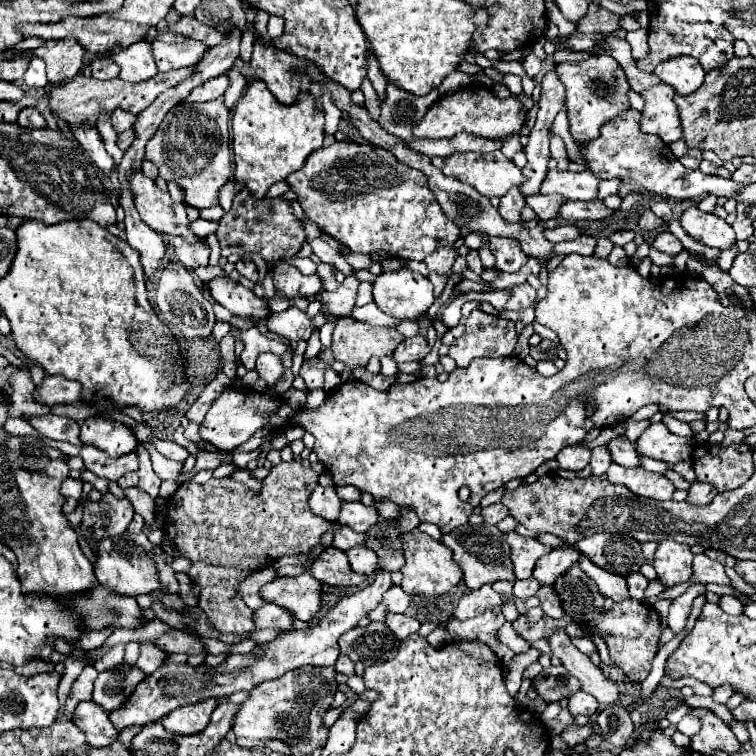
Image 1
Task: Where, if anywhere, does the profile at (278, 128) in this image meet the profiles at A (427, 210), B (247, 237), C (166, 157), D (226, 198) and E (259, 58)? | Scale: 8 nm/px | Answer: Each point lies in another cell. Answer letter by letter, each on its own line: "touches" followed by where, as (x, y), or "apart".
A: touches (303, 163)
B: touches (251, 194)
C: touches (230, 145)
D: touches (238, 182)
E: touches (275, 96)

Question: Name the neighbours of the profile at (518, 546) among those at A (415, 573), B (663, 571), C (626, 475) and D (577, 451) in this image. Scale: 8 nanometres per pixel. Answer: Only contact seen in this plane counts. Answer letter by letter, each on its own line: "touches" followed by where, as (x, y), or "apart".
A: apart
B: apart
C: apart
D: apart

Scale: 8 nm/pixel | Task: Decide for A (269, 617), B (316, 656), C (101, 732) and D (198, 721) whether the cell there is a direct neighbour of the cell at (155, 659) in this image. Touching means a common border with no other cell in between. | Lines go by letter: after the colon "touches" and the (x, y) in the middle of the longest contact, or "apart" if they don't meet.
A: apart
B: touches (154, 670)
C: apart
D: apart

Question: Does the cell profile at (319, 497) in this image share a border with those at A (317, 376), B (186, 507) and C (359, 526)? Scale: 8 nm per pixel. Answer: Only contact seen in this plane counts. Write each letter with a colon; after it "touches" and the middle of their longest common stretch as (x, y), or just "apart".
A: apart
B: touches (311, 511)
C: touches (339, 511)

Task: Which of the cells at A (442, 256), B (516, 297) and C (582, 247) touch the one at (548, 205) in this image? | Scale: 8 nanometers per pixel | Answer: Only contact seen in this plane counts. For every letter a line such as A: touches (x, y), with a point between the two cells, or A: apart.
A: apart
B: apart
C: apart

